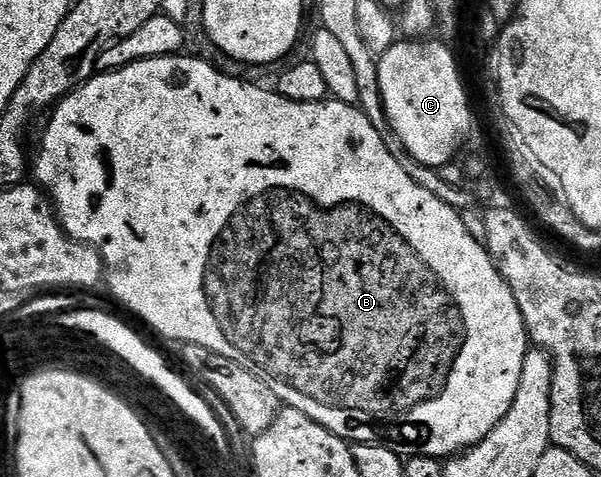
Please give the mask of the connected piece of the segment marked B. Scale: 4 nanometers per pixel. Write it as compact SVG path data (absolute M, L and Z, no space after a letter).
M180 53L180 54L177 54L177 55L166 55L166 56L165 56L165 57L157 57L157 58L156 58L156 59L142 59L142 60L141 60L141 61L137 61L137 62L136 62L136 63L134 63L134 64L133 64L133 65L129 65L129 66L128 66L128 67L122 67L122 69L120 69L120 71L105 71L105 72L102 72L102 73L95 73L95 74L92 74L92 76L91 76L91 78L90 78L90 79L88 79L88 80L87 80L87 82L85 82L85 83L82 83L82 85L80 85L80 86L79 86L79 88L78 88L78 89L76 89L76 91L71 91L71 92L69 92L69 94L68 94L68 95L67 95L67 96L66 96L66 97L65 97L65 98L63 98L63 99L61 99L61 100L59 100L59 102L58 102L58 103L56 103L56 104L55 104L55 106L54 106L54 108L53 108L53 110L52 110L52 111L51 111L51 112L50 112L50 115L51 115L51 114L52 114L52 115L51 115L51 120L49 120L49 121L48 121L48 123L47 123L47 124L45 124L45 125L44 125L44 127L43 127L43 136L41 136L41 137L40 137L40 139L39 139L39 152L37 152L37 153L36 153L36 155L35 155L35 152L34 152L34 155L33 155L33 179L34 179L34 175L35 175L35 179L36 179L36 180L35 180L35 179L34 179L34 182L35 182L35 183L36 183L36 184L38 184L38 186L39 186L39 187L40 187L40 188L43 188L43 189L45 189L45 191L46 191L46 194L47 194L47 195L48 195L48 196L49 196L49 198L50 198L50 200L51 200L51 202L52 202L52 204L53 204L53 206L54 206L54 209L55 209L55 213L56 213L56 216L57 216L57 218L58 218L58 220L59 220L59 224L60 224L60 225L62 225L62 226L63 226L63 229L64 229L64 231L66 231L66 232L67 232L67 235L68 235L68 236L69 236L69 238L71 238L71 239L76 239L76 240L77 240L77 241L78 241L78 243L87 243L87 244L88 244L88 245L89 245L89 246L91 246L91 247L94 247L94 248L95 248L95 250L96 250L96 251L98 251L98 253L99 253L99 255L100 255L100 257L101 257L101 258L102 258L102 259L103 259L103 269L104 269L104 272L105 272L105 283L106 283L106 286L108 286L108 285L109 285L109 286L111 286L111 291L112 291L112 292L111 292L111 291L110 291L110 294L111 294L111 295L112 295L112 296L113 296L113 299L114 299L114 295L113 295L113 294L115 294L115 299L116 299L116 301L117 301L117 302L119 302L119 303L124 303L124 305L125 305L125 306L127 306L127 307L128 307L128 309L129 309L129 310L131 310L131 311L132 311L132 313L133 313L133 314L135 314L135 315L136 315L136 317L137 317L137 318L139 318L139 319L144 319L144 321L145 321L145 322L147 322L147 323L148 323L148 325L149 325L149 326L151 326L151 327L152 327L152 329L153 329L153 330L155 330L155 331L156 331L156 333L157 333L157 334L159 334L159 335L164 335L164 337L165 337L165 338L167 338L167 339L176 339L176 341L177 341L177 342L179 342L179 345L186 345L186 344L188 344L188 343L192 343L192 344L193 344L193 345L197 345L197 346L198 346L198 347L204 347L204 348L205 348L205 349L209 349L209 350L210 350L210 351L212 351L212 352L213 352L213 353L221 353L221 357L229 357L229 361L237 361L237 365L241 365L241 366L243 366L243 367L244 367L244 368L245 368L245 369L249 369L249 373L253 373L253 377L261 377L261 381L265 381L265 385L267 385L267 386L268 386L268 387L269 387L269 388L271 388L271 389L273 389L273 393L275 393L275 394L276 394L276 395L277 395L277 397L278 397L278 398L279 398L279 401L280 401L280 404L283 404L283 405L286 405L286 406L289 406L289 407L292 407L292 408L293 408L293 409L297 409L297 410L298 410L298 411L300 411L300 412L301 412L301 413L305 413L305 414L306 414L306 415L308 415L308 416L309 416L309 417L310 417L310 419L312 419L312 420L313 420L313 421L317 421L317 422L318 422L318 423L319 423L319 424L321 424L321 425L322 425L322 427L324 427L324 428L325 428L325 429L329 429L329 430L330 430L330 431L331 431L331 432L333 432L333 433L334 433L334 435L336 435L336 436L337 436L337 437L341 437L341 438L342 438L342 439L346 439L346 440L348 440L348 441L350 441L350 442L351 442L351 443L352 443L352 444L357 444L357 443L382 443L382 444L384 444L384 445L386 445L386 446L388 446L388 447L394 447L394 448L396 448L396 449L398 449L398 450L399 450L399 451L400 451L400 452L402 452L402 454L403 454L403 455L404 455L404 456L407 456L407 457L410 457L410 456L412 456L412 455L428 455L428 456L429 456L429 457L433 457L433 458L434 458L434 459L438 459L438 460L440 460L440 461L443 461L443 460L446 460L446 459L447 459L447 458L448 458L448 457L454 457L454 456L456 456L456 455L458 455L458 454L460 454L460 453L462 453L462 452L464 452L464 451L466 451L466 450L467 450L467 448L469 448L469 447L473 447L473 446L475 446L475 444L477 444L477 443L479 443L479 442L480 442L480 441L482 441L482 440L483 440L483 439L484 439L484 437L485 437L485 436L486 436L486 435L487 435L487 434L489 434L489 433L490 433L490 432L491 432L491 430L492 430L492 429L493 429L493 428L495 428L495 426L496 426L496 425L497 425L497 424L499 424L499 422L500 422L500 421L502 421L502 420L503 420L503 418L504 418L504 417L505 417L505 413L509 413L509 409L510 409L510 408L511 408L511 406L512 406L512 405L513 405L513 401L514 401L514 400L515 400L515 398L516 398L516 397L517 397L517 389L518 389L518 388L519 388L519 386L520 386L520 385L521 385L521 373L522 373L522 372L523 372L523 366L524 366L524 365L525 365L525 357L526 357L526 356L527 356L527 353L528 353L528 350L529 350L529 336L528 336L528 333L527 333L527 326L526 326L526 325L525 325L525 321L524 321L524 320L523 320L523 314L522 314L522 313L521 313L521 309L520 309L520 308L519 308L519 306L518 306L518 305L517 305L517 297L513 297L513 289L509 289L509 285L508 285L508 284L507 284L507 282L505 282L505 280L504 280L504 279L503 279L503 278L502 278L502 277L501 277L501 273L500 273L500 272L499 272L499 271L498 271L498 270L497 270L497 268L495 268L495 263L494 263L494 261L493 261L493 260L492 260L492 259L491 259L491 255L490 255L490 253L488 253L488 251L487 251L487 248L486 248L486 246L484 246L484 244L483 244L483 243L482 243L482 242L480 242L480 240L479 240L479 239L478 239L478 238L476 238L476 239L477 239L477 240L475 240L475 239L474 239L474 237L473 237L473 236L471 236L471 231L470 231L470 229L469 229L469 228L467 228L467 223L466 223L466 221L465 221L465 220L463 220L463 219L462 219L462 217L461 217L461 216L459 216L459 215L462 215L462 214L460 214L460 212L459 212L459 211L458 211L458 210L456 210L456 208L453 208L453 207L450 207L450 206L449 206L449 205L448 205L448 203L446 203L446 202L445 202L445 201L441 201L441 200L440 200L440 199L439 199L439 198L438 198L438 197L437 197L437 196L436 196L436 195L434 195L434 194L433 194L433 193L429 193L429 189L421 189L421 185L417 185L417 181L413 181L413 177L409 177L409 173L405 173L405 169L401 169L401 165L400 165L400 164L399 164L399 162L398 162L398 161L397 161L397 157L393 157L393 156L392 156L392 155L391 155L391 154L390 154L390 153L389 153L389 149L388 149L388 148L387 148L387 146L386 146L386 145L385 145L385 141L384 141L384 140L383 140L383 135L382 135L382 134L381 134L381 133L377 133L377 129L373 129L373 125L372 125L372 124L371 124L371 122L370 122L370 121L369 121L369 117L365 117L365 113L364 113L364 112L363 112L363 111L360 111L360 110L359 110L359 108L358 108L358 106L355 106L355 105L352 105L352 104L350 104L350 103L341 103L341 102L339 102L339 100L338 100L338 99L333 99L333 98L328 98L328 99L327 99L327 100L326 100L326 101L324 101L324 102L321 102L321 103L302 103L302 102L301 102L301 101L289 101L289 100L288 100L288 99L287 99L287 98L286 98L286 97L285 97L285 96L284 96L284 95L280 95L280 94L279 94L279 92L278 92L278 90L275 90L275 89L271 89L271 91L266 91L266 89L265 89L265 88L263 88L263 87L254 87L254 85L253 85L253 84L251 84L251 83L242 83L242 81L241 81L241 80L239 80L239 79L234 79L234 77L233 77L233 76L231 76L231 75L222 75L222 73L221 73L221 72L219 72L219 71L218 71L218 70L219 70L219 69L220 69L220 68L219 68L219 67L218 67L218 66L216 66L216 64L213 64L213 63L206 63L206 62L205 62L205 61L203 61L203 60L197 60L197 59L192 59L192 58L191 58L191 57L190 57L190 56L188 56L188 55L186 55L186 54L184 54L184 53Z

